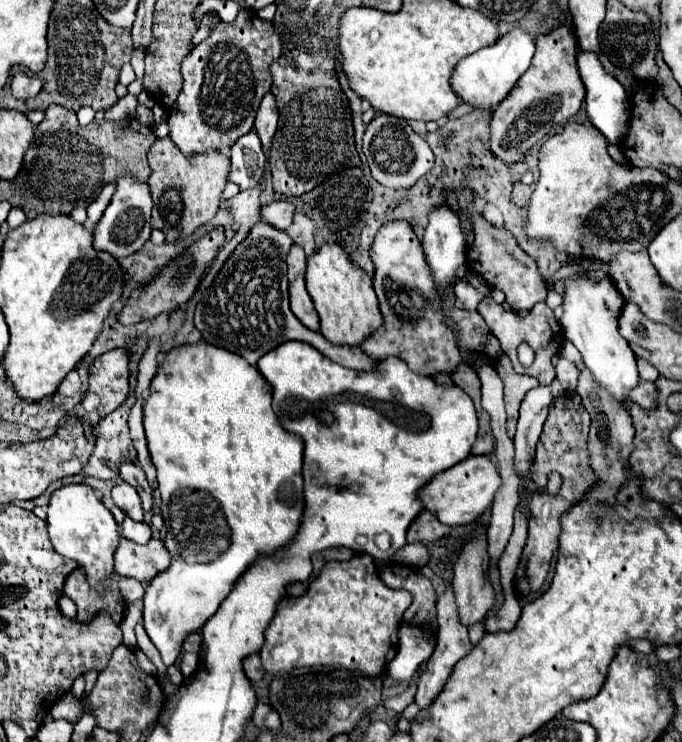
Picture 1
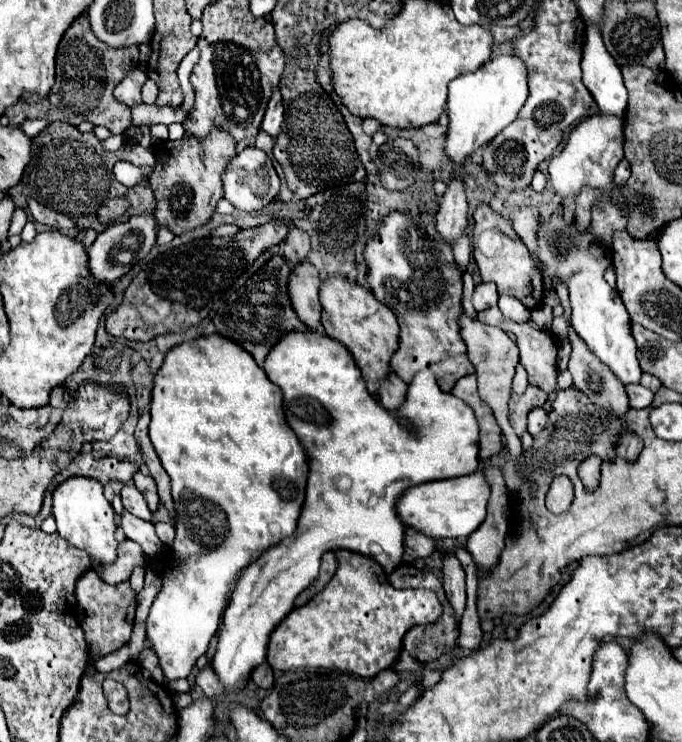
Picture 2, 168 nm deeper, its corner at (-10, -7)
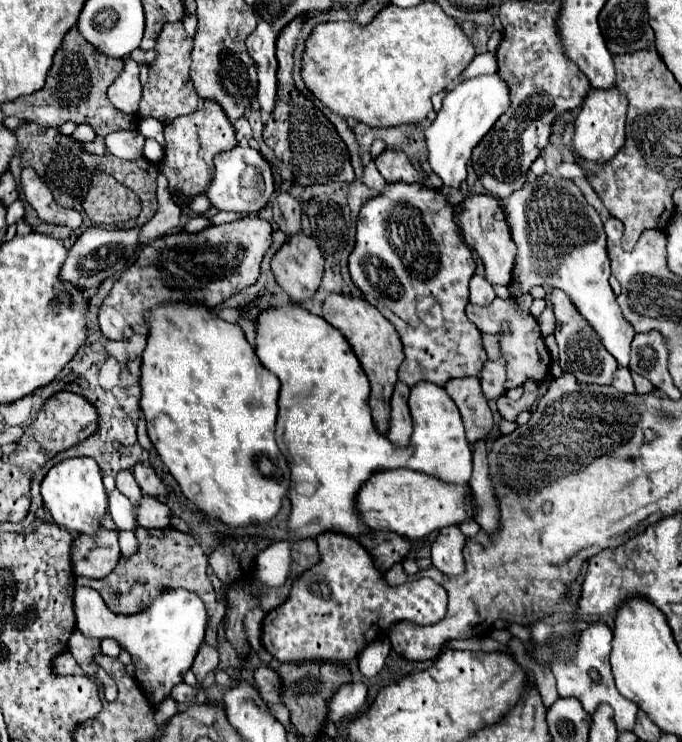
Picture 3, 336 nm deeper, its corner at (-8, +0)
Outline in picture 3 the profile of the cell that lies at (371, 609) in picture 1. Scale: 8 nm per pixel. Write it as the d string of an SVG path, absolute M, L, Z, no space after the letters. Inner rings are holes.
M322 533L316 537L320 561L304 571L290 589L288 599L266 613L264 625L262 625L262 643L266 651L282 661L304 661L304 659L324 659L324 661L352 661L358 657L364 645L368 645L374 639L380 639L386 635L388 627L396 621L408 619L418 625L432 625L440 621L446 613L448 595L442 585L434 583L432 579L414 579L410 583L404 583L400 587L390 587L380 573L376 573L372 559L368 553L356 545L354 539L340 535L340 533Z

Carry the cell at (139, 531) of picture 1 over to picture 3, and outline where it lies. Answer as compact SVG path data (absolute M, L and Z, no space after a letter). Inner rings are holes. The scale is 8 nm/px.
M114 489L114 491L108 493L108 509L110 509L112 519L118 525L118 529L128 529L128 531L136 529L134 505L118 489Z

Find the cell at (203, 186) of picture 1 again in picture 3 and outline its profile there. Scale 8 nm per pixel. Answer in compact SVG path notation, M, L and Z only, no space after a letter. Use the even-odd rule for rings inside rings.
M204 101L204 109L176 117L170 125L164 127L164 137L166 137L166 157L158 165L158 169L166 175L170 195L176 203L180 203L180 193L184 197L200 195L208 187L208 181L212 179L214 155L236 147L234 127L228 121L224 109L216 101Z

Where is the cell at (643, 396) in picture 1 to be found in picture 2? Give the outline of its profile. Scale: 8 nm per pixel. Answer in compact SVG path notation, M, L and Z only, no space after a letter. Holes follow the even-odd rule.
M642 384L626 386L626 392L628 392L628 398L630 398L630 406L632 408L648 408L648 406L652 406L654 392L650 392L648 388L644 388Z

